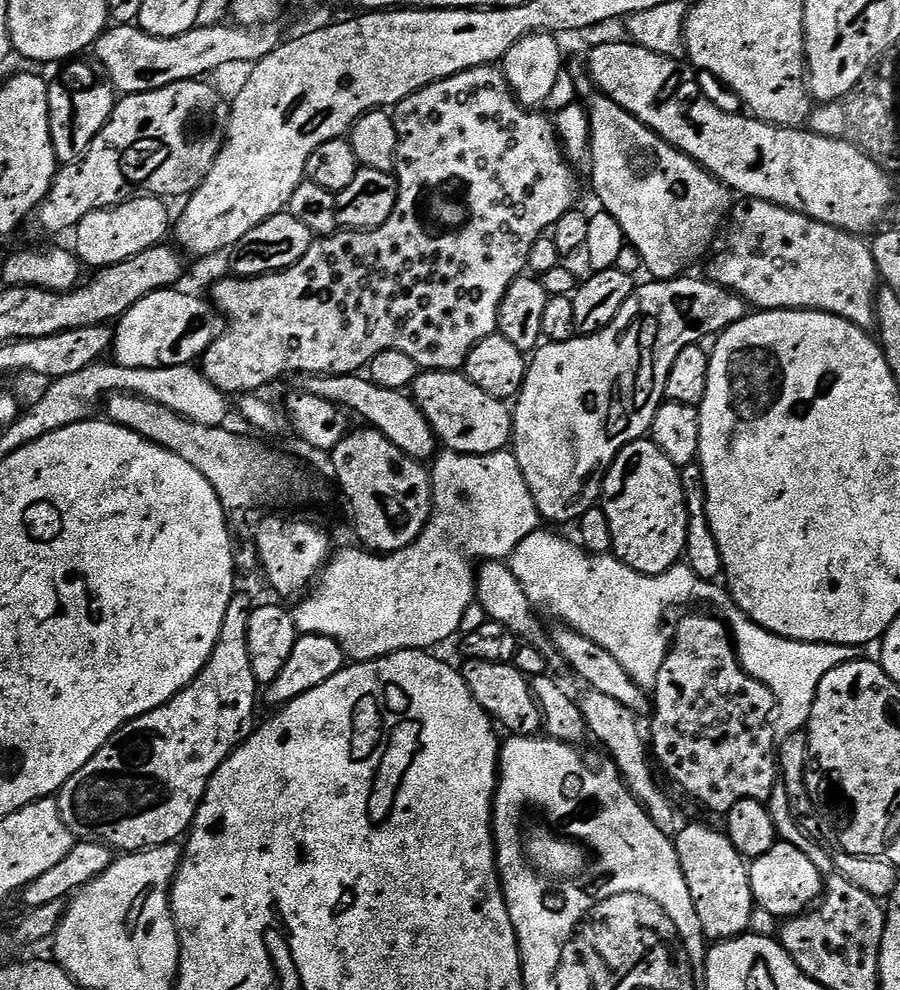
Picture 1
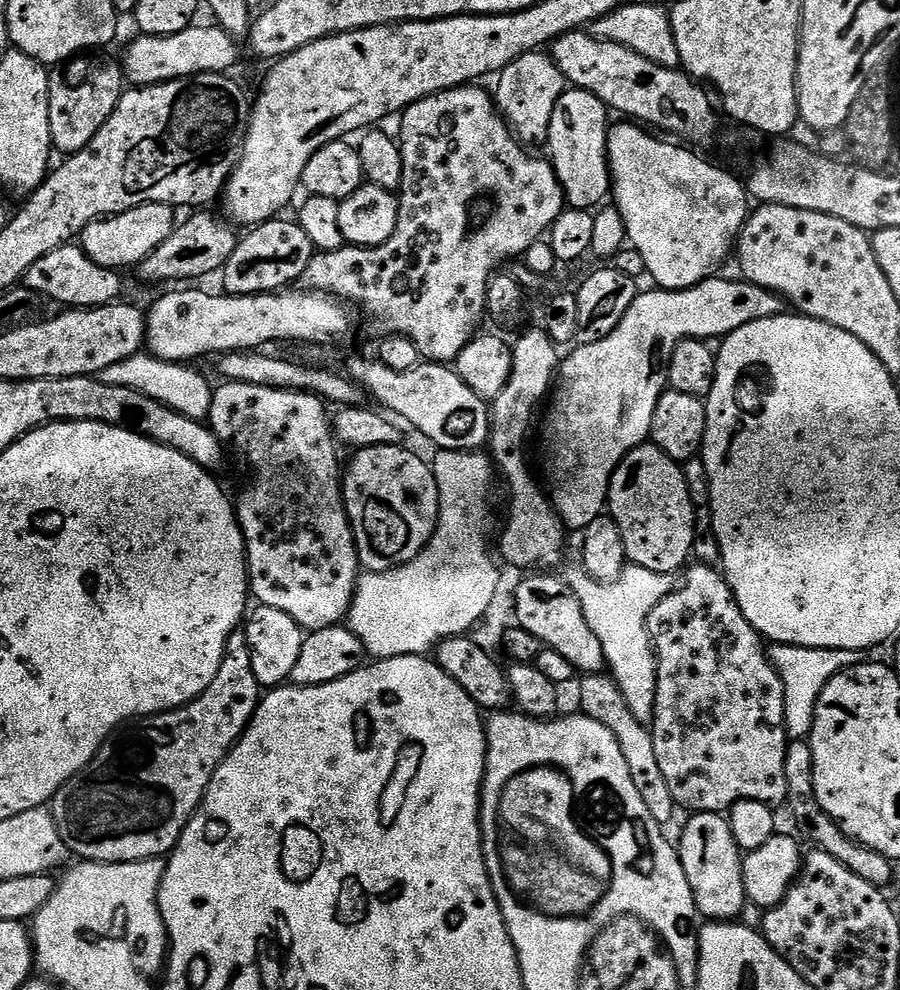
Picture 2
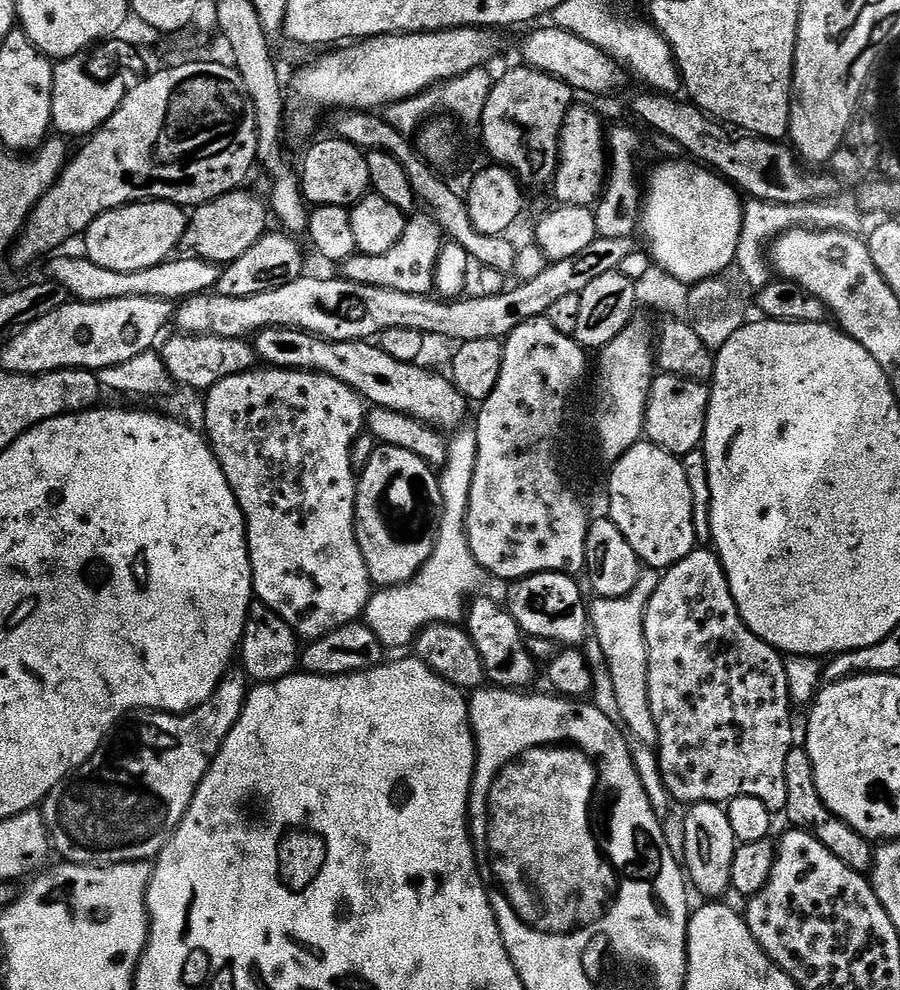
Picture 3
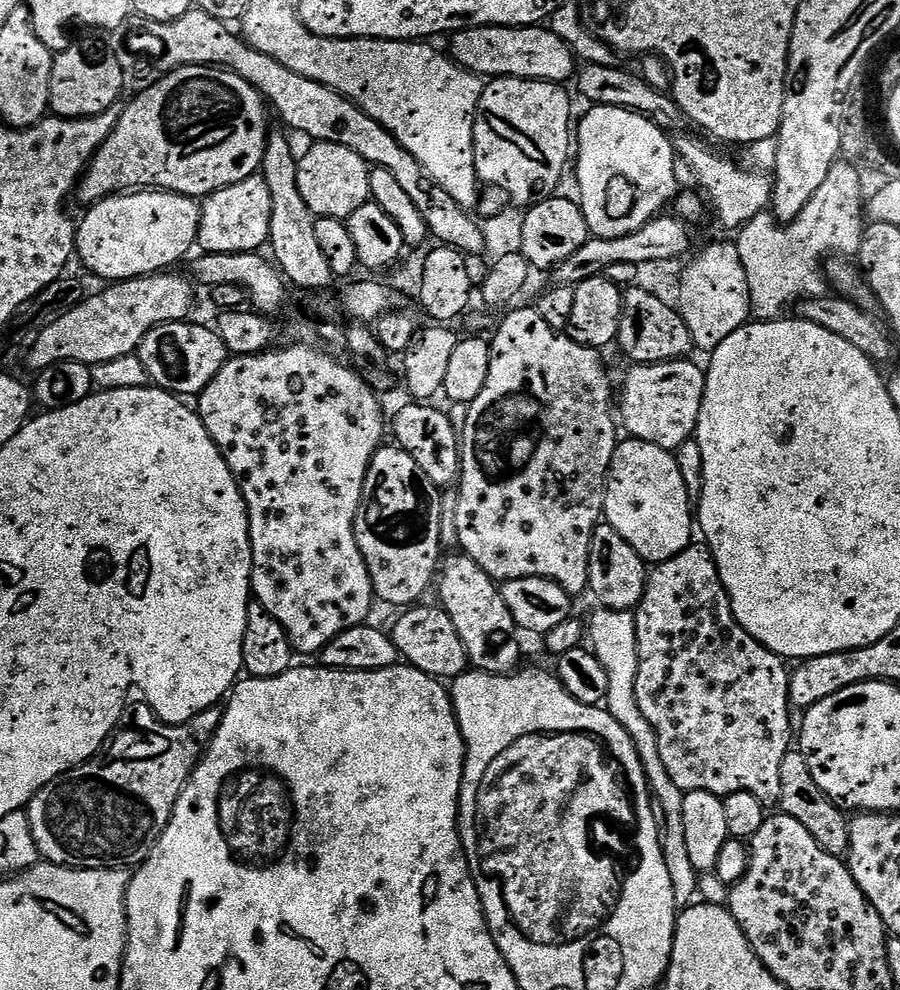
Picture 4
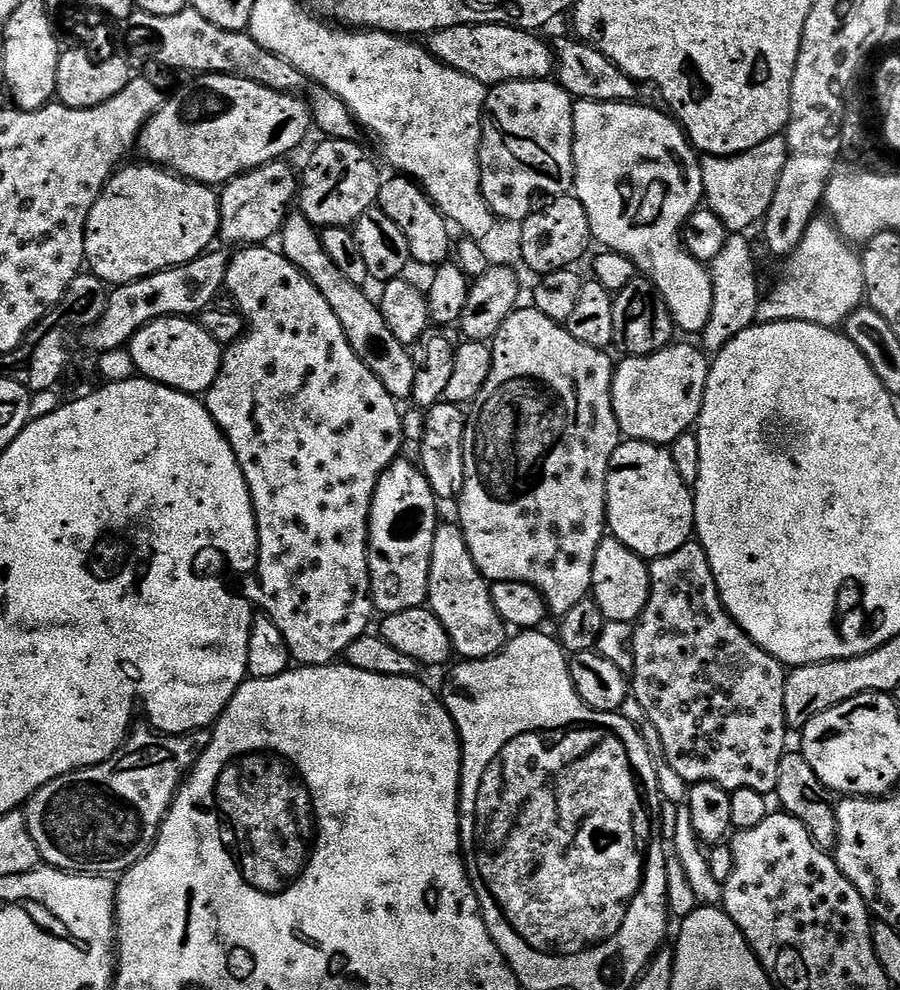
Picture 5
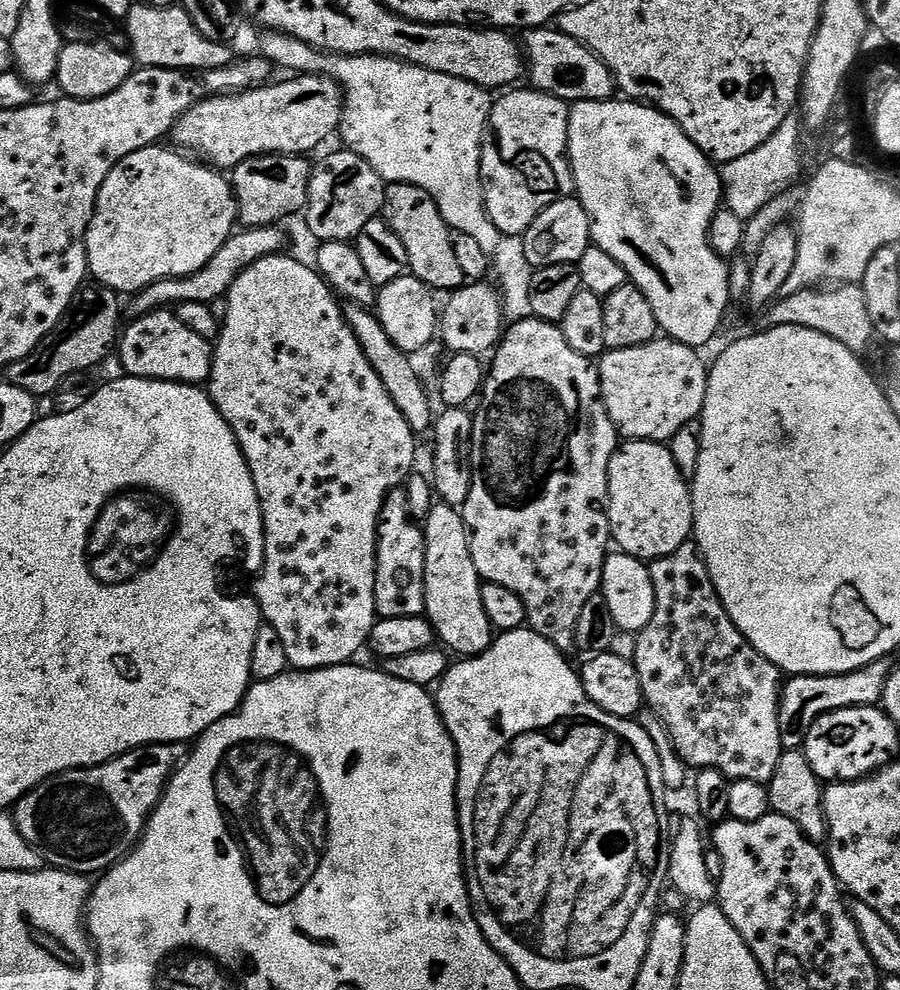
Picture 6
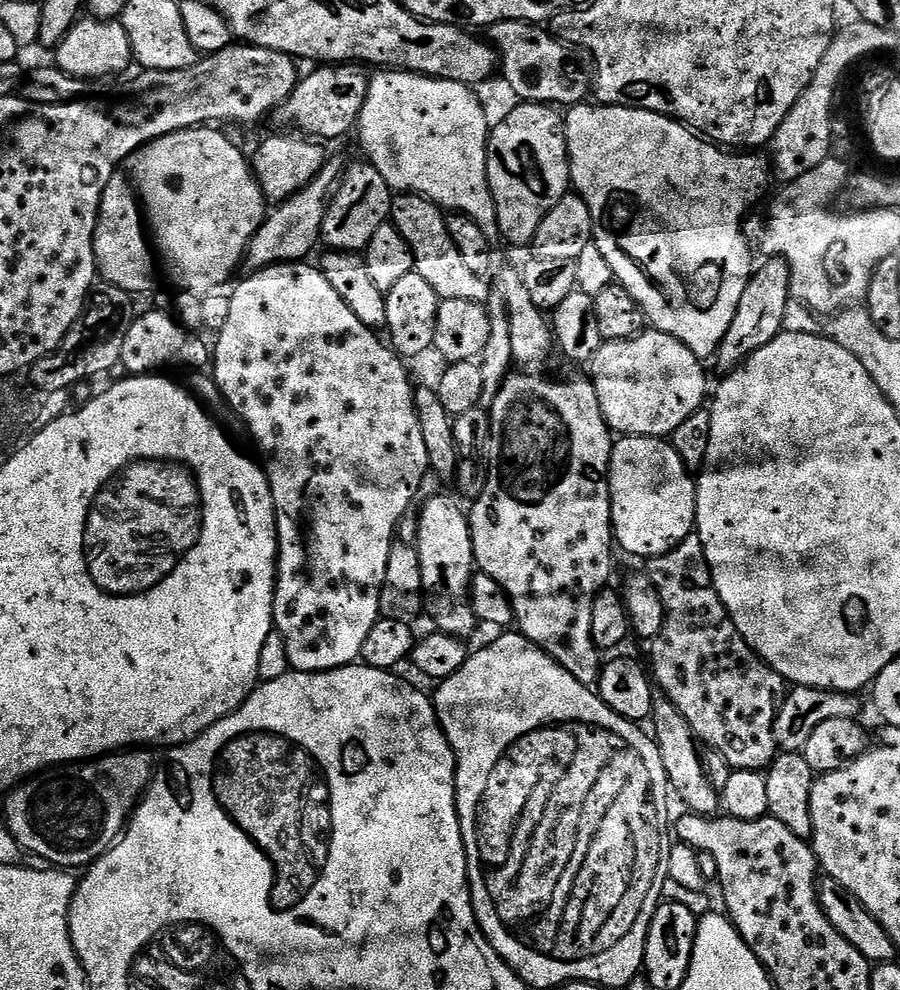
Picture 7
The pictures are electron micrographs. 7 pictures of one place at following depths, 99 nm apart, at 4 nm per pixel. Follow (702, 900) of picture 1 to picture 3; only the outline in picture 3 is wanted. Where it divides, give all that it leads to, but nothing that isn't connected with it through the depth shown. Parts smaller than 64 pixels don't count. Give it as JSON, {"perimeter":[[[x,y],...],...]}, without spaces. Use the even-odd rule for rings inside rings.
{"perimeter":[[[694,804],[687,812],[688,817],[684,820],[684,856],[682,852],[687,879],[704,898],[723,897],[724,892],[732,887],[731,867],[738,847],[730,818],[719,804]]]}

